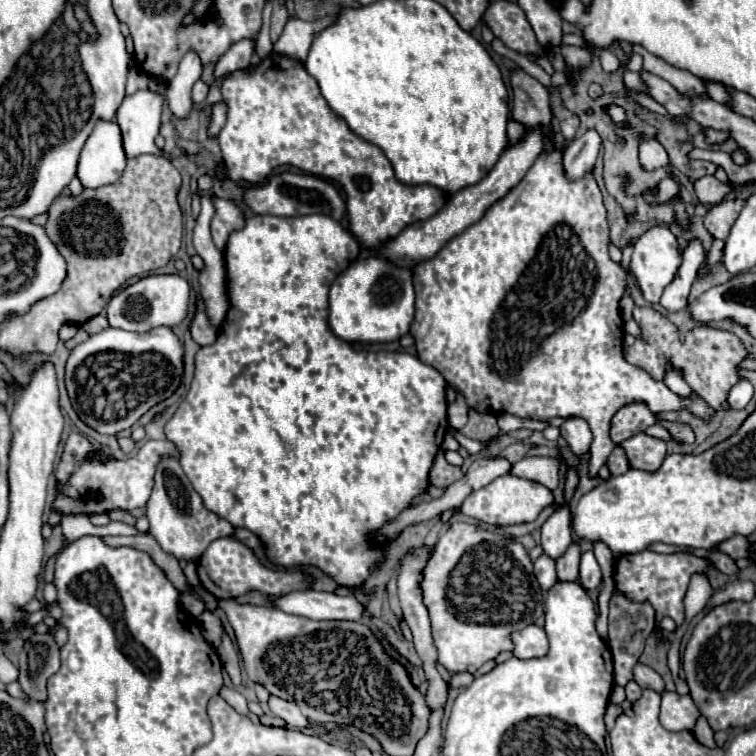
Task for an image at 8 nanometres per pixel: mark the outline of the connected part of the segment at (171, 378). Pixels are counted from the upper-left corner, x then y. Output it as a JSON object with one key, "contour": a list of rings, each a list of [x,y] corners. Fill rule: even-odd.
{"contour":[[[107,327],[71,351],[65,383],[79,419],[97,433],[115,435],[129,429],[153,405],[167,399],[179,387],[181,375],[183,349],[177,335],[169,327],[151,329],[147,333]],[[105,379],[111,379],[111,385],[99,385]],[[113,385],[117,387],[113,389]]]}

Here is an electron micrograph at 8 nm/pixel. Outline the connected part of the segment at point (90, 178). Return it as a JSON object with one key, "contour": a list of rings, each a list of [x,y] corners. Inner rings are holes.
{"contour":[[[97,121],[81,151],[77,177],[83,187],[97,189],[115,183],[125,169],[125,161],[119,125],[113,121]]]}

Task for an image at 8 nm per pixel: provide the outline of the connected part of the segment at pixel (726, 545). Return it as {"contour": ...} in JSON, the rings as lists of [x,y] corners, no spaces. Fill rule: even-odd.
{"contour":[[[735,535],[735,537],[719,543],[715,549],[729,555],[735,561],[743,559],[743,557],[751,557],[751,541],[747,537],[743,537],[743,535]]]}

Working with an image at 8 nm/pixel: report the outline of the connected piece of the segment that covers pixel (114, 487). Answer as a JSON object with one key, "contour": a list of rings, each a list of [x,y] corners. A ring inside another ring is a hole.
{"contour":[[[71,433],[65,445],[65,453],[61,463],[57,465],[55,477],[61,483],[61,489],[57,491],[57,499],[53,503],[53,509],[67,515],[67,513],[107,513],[111,509],[135,509],[147,503],[153,487],[153,475],[155,465],[161,455],[171,453],[177,457],[175,445],[171,441],[145,441],[139,449],[139,453],[133,459],[109,459],[107,463],[101,463],[91,447],[91,443],[79,435]]]}

